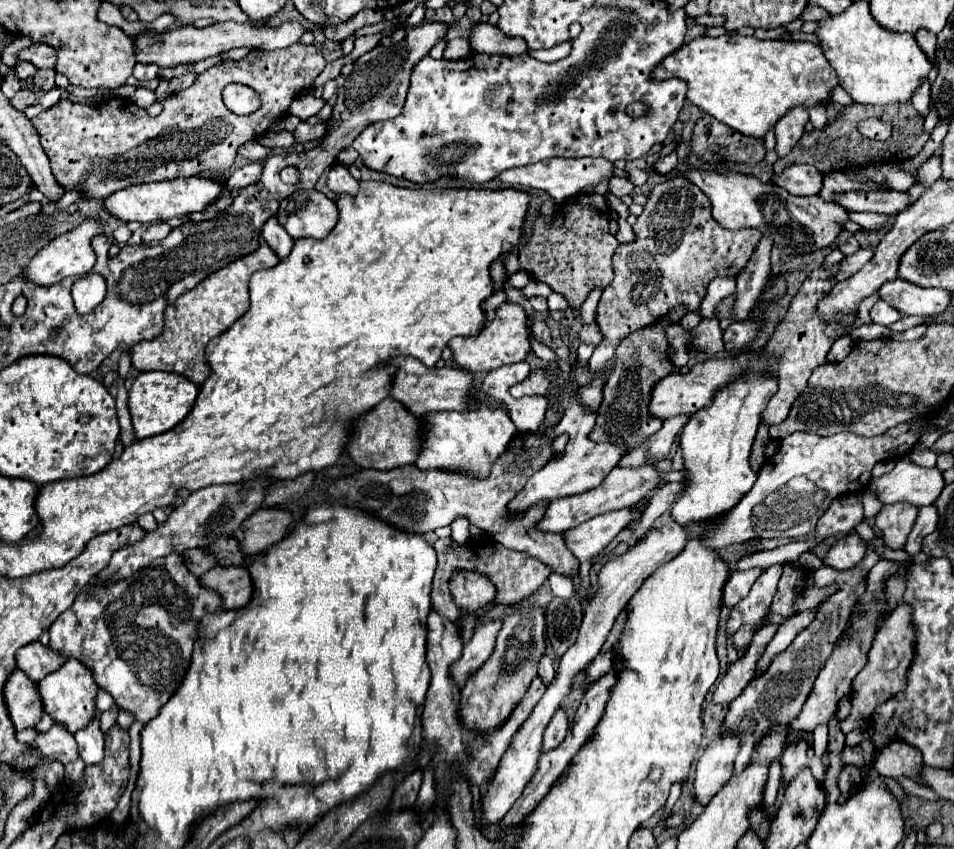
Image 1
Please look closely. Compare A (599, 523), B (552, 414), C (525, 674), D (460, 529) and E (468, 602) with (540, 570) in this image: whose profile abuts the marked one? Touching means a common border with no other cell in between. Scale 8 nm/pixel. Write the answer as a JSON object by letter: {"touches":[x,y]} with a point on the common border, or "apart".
{"A":"apart","B":{"touches":[520,551]},"C":{"touches":[518,602]},"D":{"touches":[458,543]},"E":{"touches":[488,581]}}

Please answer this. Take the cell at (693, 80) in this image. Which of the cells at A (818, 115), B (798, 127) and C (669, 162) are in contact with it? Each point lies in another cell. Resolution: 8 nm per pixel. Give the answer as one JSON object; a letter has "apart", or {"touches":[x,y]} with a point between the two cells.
{"A":{"touches":[817,104]},"B":{"touches":[788,110]},"C":"apart"}

